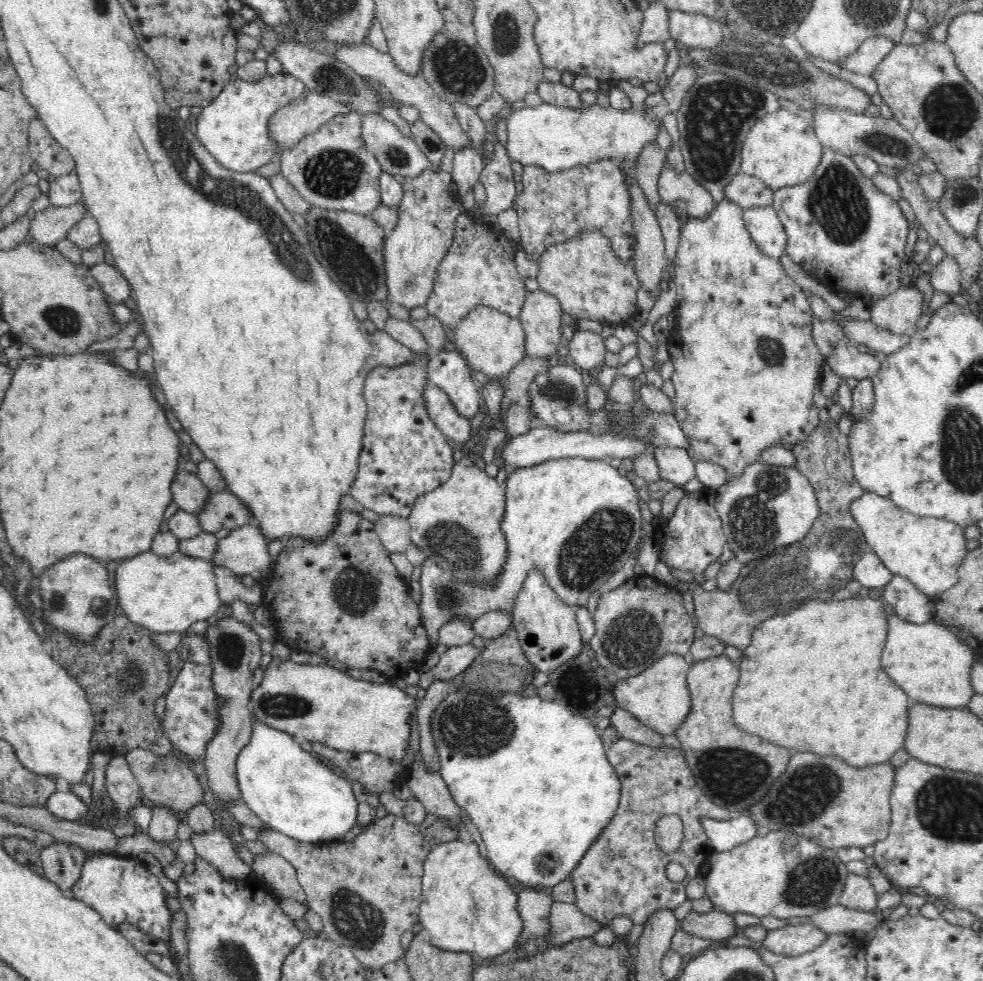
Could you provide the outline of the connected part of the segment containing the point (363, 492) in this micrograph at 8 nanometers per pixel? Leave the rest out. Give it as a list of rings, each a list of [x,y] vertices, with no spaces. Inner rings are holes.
[[[378,366],[368,372],[363,388],[367,404],[364,440],[356,478],[349,494],[362,506],[379,515],[407,518],[421,493],[435,489],[449,479],[452,447],[425,410],[421,389],[428,384],[426,366]]]

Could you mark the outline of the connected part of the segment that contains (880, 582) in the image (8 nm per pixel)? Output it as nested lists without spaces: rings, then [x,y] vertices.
[[[869,549],[862,551],[861,557],[852,563],[849,574],[860,582],[861,587],[870,589],[873,594],[882,592],[893,578],[892,572]]]

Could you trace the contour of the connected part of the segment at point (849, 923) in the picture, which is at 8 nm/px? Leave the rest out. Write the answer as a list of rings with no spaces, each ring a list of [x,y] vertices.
[[[840,904],[824,908],[806,920],[828,934],[846,933],[849,930],[862,931],[867,937],[879,926],[873,911],[849,910]]]

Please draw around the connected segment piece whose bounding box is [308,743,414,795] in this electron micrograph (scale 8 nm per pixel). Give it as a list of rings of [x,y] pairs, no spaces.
[[[311,743],[309,745],[310,752],[324,756],[330,764],[334,764],[336,768],[340,768],[344,772],[344,776],[351,781],[360,782],[367,789],[368,793],[375,793],[378,795],[380,792],[394,792],[399,784],[407,779],[408,770],[414,760],[412,755],[412,748],[408,747],[405,750],[405,755],[398,760],[390,760],[382,755],[371,752],[352,753],[348,751],[340,751],[332,748],[325,747],[321,743]]]

